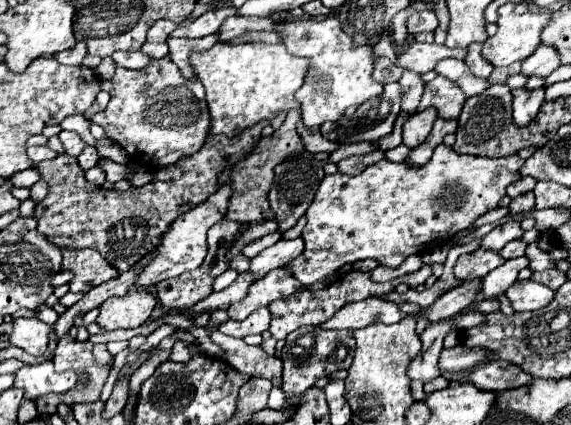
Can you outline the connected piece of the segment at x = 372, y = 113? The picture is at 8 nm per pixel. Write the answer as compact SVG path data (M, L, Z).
M398 83L384 85L384 93L362 103L352 117L342 117L336 121L334 129L338 137L334 143L360 143L360 141L378 141L386 137L400 113L400 87Z

